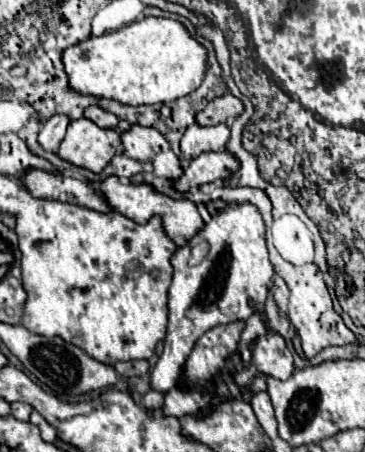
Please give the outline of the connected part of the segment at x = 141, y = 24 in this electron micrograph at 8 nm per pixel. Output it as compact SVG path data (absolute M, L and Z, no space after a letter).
M144 17L114 33L102 37L88 37L82 43L68 47L62 55L64 73L68 75L68 89L80 95L92 95L98 99L114 99L122 105L154 105L170 103L198 89L206 71L206 49L190 37L182 23L164 17Z

